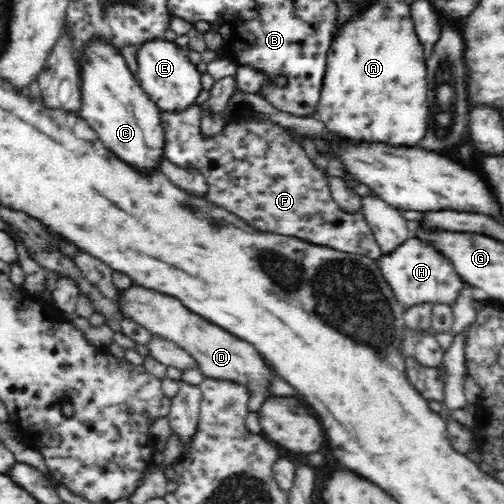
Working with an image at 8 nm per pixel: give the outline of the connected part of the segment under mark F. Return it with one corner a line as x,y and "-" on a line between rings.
194,103
183,111
162,112
161,126
165,135
164,157
176,166
198,169
208,184
208,201
240,215
240,218
260,231
294,235
317,246
328,246
349,254
364,254
370,259
380,258
380,246
361,208
354,214
339,208
331,196
326,172
312,163
312,158
308,158
288,130
268,119
254,120
249,117
244,122
233,120
228,123
221,134
204,137
200,129
202,117
202,112

